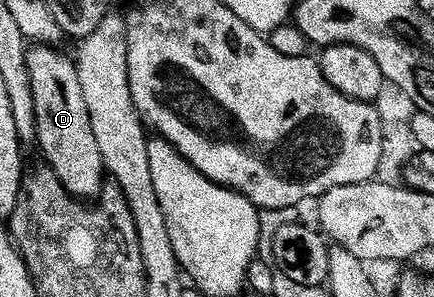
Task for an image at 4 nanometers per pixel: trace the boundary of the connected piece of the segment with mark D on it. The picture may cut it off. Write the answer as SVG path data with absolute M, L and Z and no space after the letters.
M34 44L26 51L28 80L32 80L32 101L36 107L36 146L42 149L45 163L60 180L67 194L79 200L97 199L104 179L104 167L100 156L100 147L96 144L96 135L92 132L92 120L88 116L88 104L84 104L84 88L80 88L80 76L73 57L61 54L58 48L50 44Z

